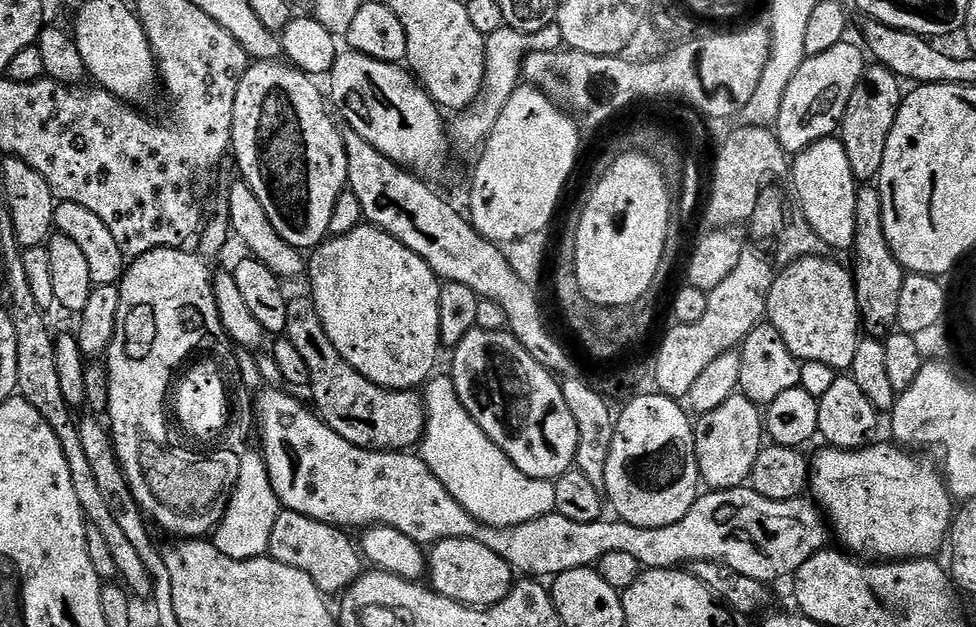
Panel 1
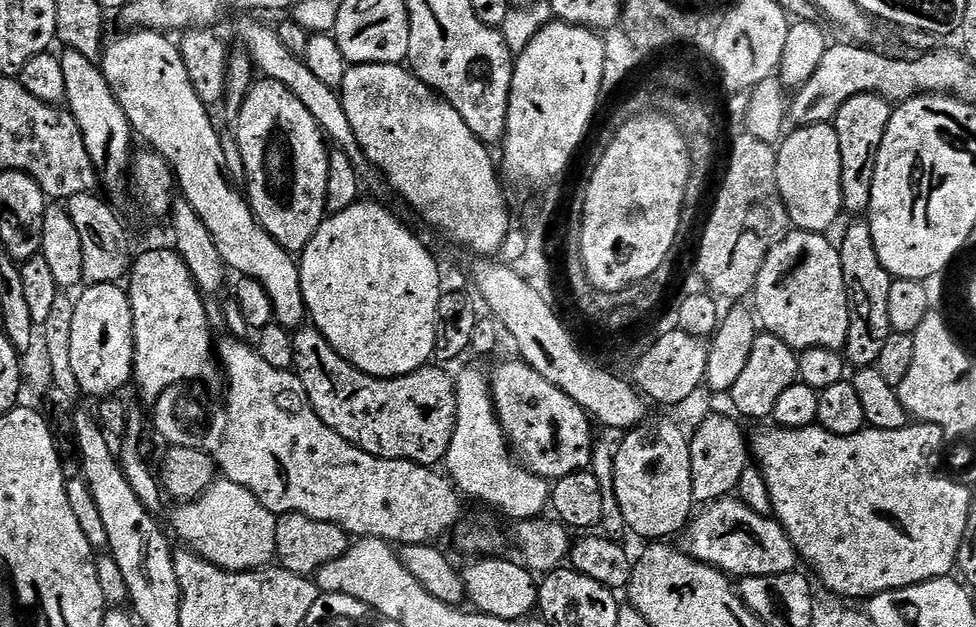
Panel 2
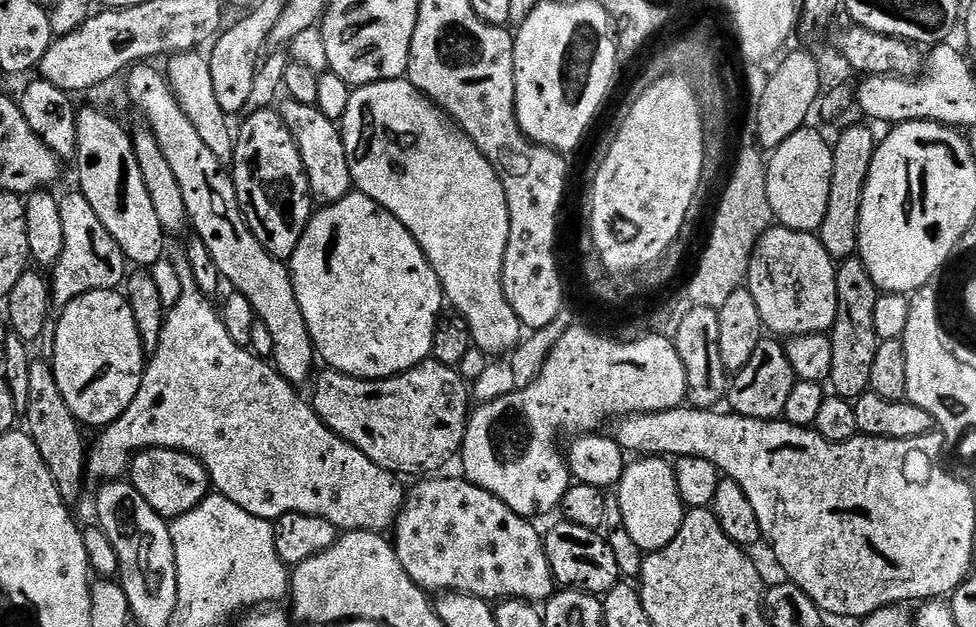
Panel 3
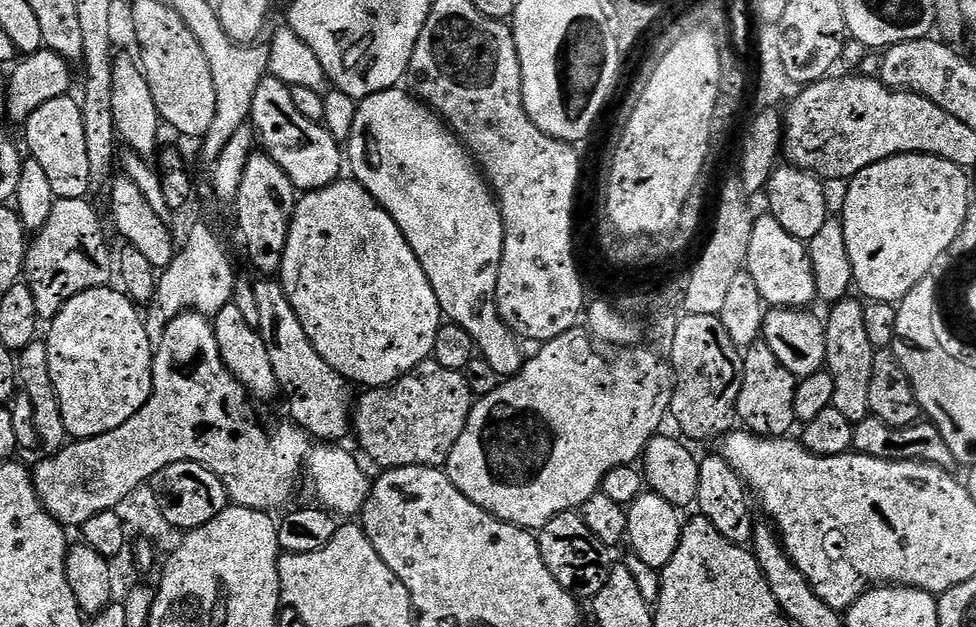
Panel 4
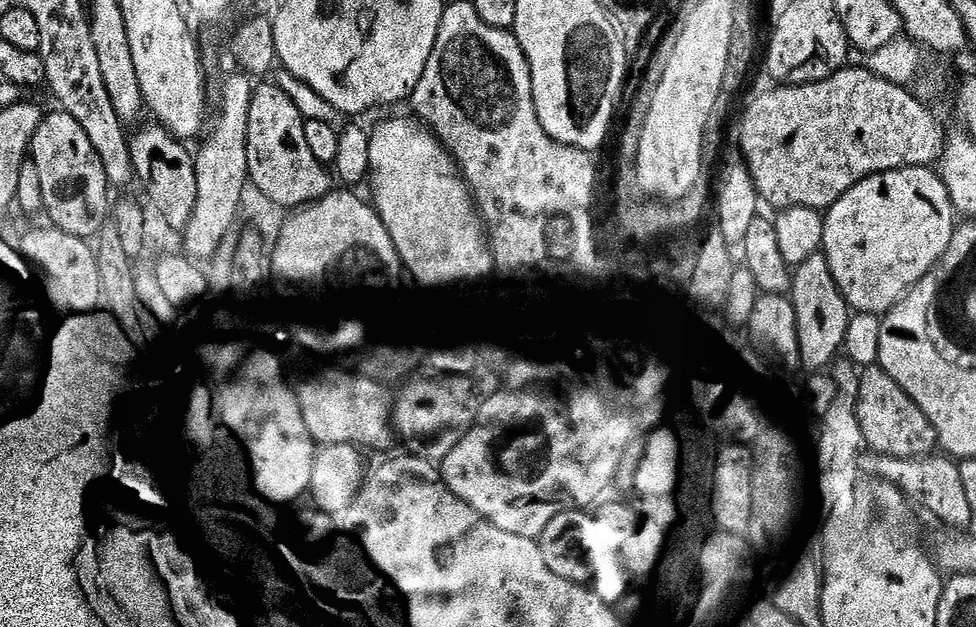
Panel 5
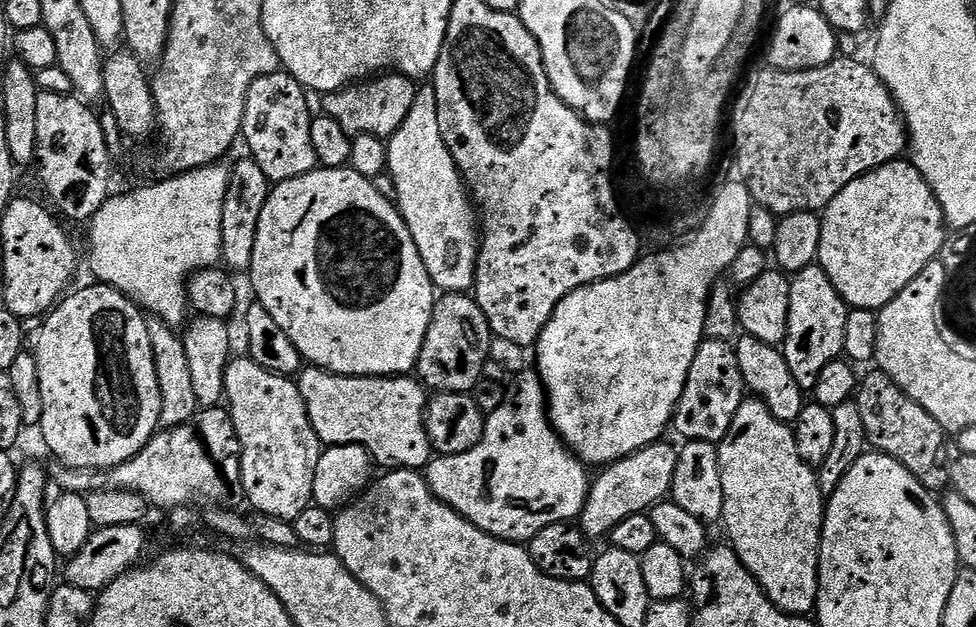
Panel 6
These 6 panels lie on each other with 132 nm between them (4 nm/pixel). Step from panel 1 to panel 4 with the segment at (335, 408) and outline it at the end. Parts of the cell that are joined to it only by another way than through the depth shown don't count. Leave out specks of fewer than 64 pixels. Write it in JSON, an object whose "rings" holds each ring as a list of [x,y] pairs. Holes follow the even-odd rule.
{"rings":[[[434,358],[424,360],[414,370],[410,370],[402,378],[398,378],[387,388],[370,388],[361,391],[354,404],[354,436],[360,448],[381,469],[401,468],[402,466],[426,466],[443,469],[450,458],[450,450],[454,450],[454,442],[462,438],[462,430],[466,430],[466,422],[472,413],[474,397],[470,386],[466,386],[463,372],[446,370]]]}

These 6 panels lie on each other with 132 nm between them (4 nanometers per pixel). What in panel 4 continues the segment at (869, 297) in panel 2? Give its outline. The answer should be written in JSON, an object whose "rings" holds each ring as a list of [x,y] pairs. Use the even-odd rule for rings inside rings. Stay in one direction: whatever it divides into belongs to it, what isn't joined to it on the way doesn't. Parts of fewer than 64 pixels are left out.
{"rings":[[[845,298],[827,309],[824,320],[826,334],[826,371],[834,378],[832,407],[846,414],[855,426],[870,414],[870,374],[874,374],[874,354],[870,337],[866,334],[864,304],[859,299]]]}

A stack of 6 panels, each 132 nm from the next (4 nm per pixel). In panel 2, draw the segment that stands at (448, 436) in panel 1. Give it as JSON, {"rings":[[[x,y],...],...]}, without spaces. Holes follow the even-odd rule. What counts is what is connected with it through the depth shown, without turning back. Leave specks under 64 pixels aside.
{"rings":[[[464,368],[460,373],[455,373],[454,383],[456,425],[446,457],[447,475],[451,483],[465,497],[468,495],[472,500],[481,500],[482,503],[497,508],[502,515],[509,516],[512,522],[543,517],[550,504],[549,481],[532,475],[519,463],[516,465],[512,462],[514,458],[510,453],[510,441],[504,434],[504,428],[496,417],[496,406],[492,403],[489,377],[483,376],[476,368]]]}

